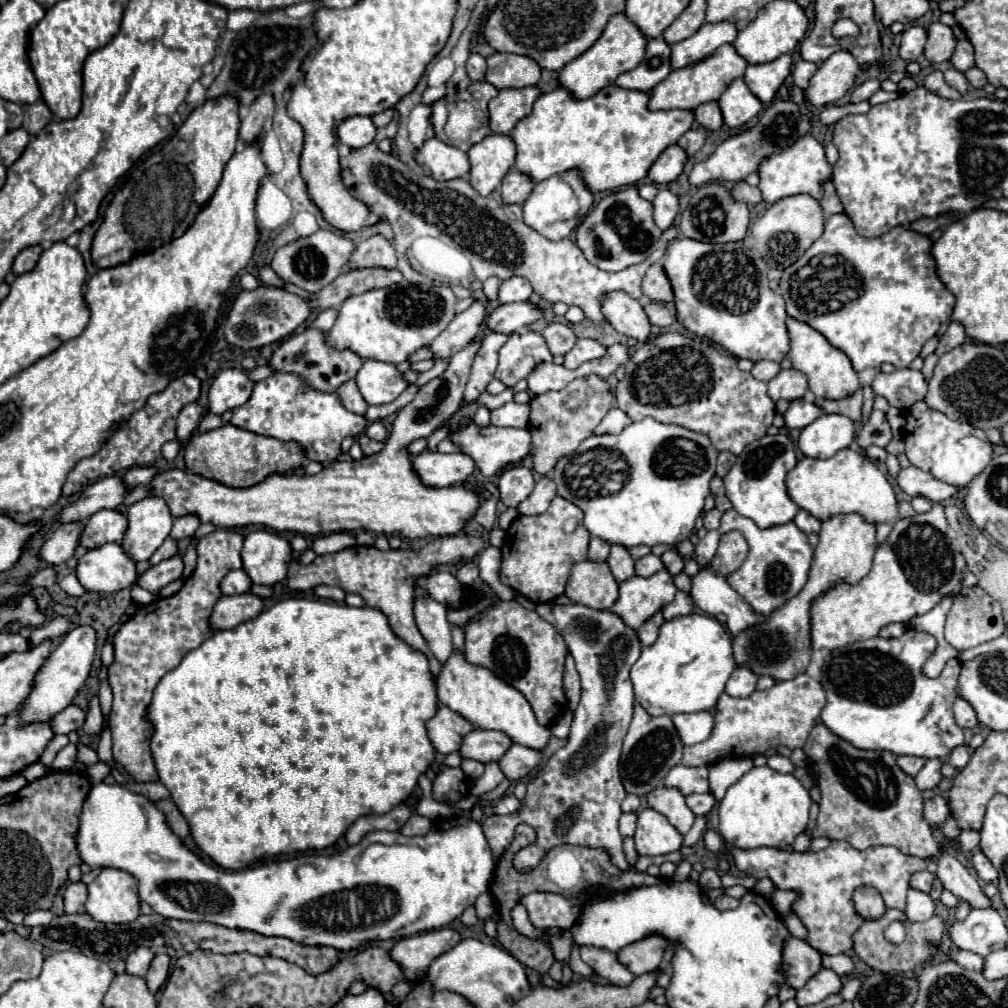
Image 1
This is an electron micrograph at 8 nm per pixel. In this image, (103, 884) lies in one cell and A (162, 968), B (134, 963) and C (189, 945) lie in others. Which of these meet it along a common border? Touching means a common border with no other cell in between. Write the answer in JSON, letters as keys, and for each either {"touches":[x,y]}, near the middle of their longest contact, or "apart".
{"A":"apart","B":"apart","C":{"touches":[108,923]}}

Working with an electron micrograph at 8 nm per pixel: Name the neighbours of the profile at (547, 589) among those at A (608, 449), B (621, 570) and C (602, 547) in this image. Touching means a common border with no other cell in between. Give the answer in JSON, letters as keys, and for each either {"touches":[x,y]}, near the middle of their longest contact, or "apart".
{"A":{"touches":[580,509]},"B":"apart","C":{"touches":[587,547]}}

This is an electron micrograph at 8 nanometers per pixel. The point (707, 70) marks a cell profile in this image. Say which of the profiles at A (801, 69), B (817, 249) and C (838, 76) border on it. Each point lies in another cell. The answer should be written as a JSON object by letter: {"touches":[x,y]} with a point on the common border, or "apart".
{"A":"apart","B":"apart","C":"apart"}

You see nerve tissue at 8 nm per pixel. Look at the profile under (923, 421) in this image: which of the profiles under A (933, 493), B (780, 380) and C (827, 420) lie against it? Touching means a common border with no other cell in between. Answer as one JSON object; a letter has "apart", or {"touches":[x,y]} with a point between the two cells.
{"A":{"touches":[937,477]},"B":"apart","C":"apart"}

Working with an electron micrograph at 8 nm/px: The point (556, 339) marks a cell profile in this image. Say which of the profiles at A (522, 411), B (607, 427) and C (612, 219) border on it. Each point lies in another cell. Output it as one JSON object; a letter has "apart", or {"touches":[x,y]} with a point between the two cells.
{"A":"apart","B":"apart","C":"apart"}

